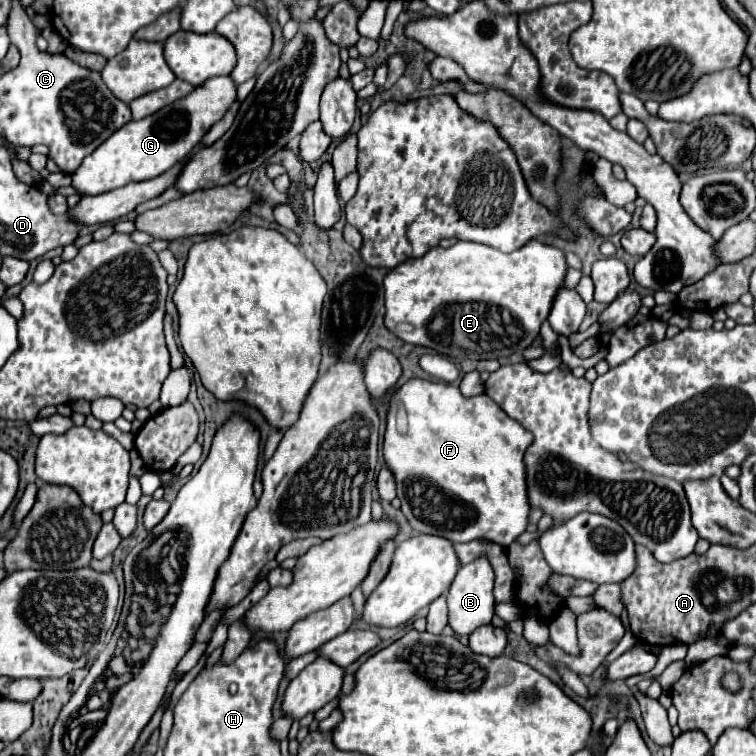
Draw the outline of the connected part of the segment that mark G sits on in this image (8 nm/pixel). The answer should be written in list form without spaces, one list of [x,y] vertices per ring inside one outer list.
[[[229,76],[209,78],[203,86],[197,86],[189,98],[173,102],[143,120],[131,120],[111,134],[111,138],[91,152],[71,174],[71,186],[79,194],[103,194],[131,182],[143,182],[165,174],[191,154],[191,150],[199,144],[199,138],[203,138],[203,134],[227,114],[235,100],[237,86]]]

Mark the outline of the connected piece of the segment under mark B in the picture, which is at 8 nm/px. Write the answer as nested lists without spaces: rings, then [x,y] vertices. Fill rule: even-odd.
[[[481,556],[479,560],[473,560],[471,564],[465,564],[459,568],[459,572],[447,592],[449,624],[457,636],[471,634],[475,628],[491,622],[493,610],[495,610],[493,582],[495,582],[495,574],[493,574],[493,568],[491,568],[491,562],[487,560],[487,556]]]

